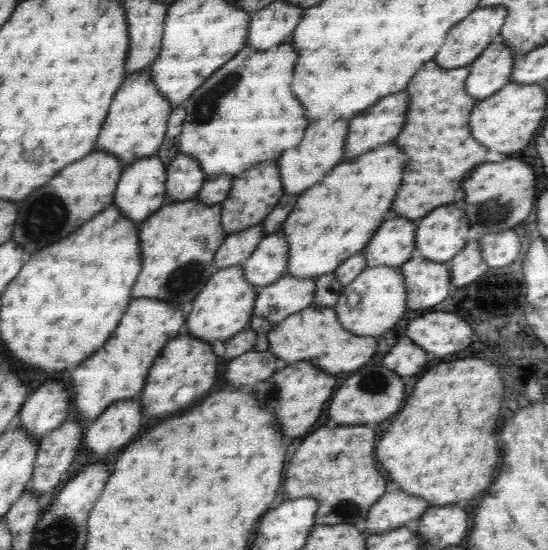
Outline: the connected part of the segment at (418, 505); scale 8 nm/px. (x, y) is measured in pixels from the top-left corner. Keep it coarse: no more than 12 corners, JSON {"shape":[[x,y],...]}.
{"shape":[[385,492],[367,514],[369,534],[412,525],[425,502]]}

